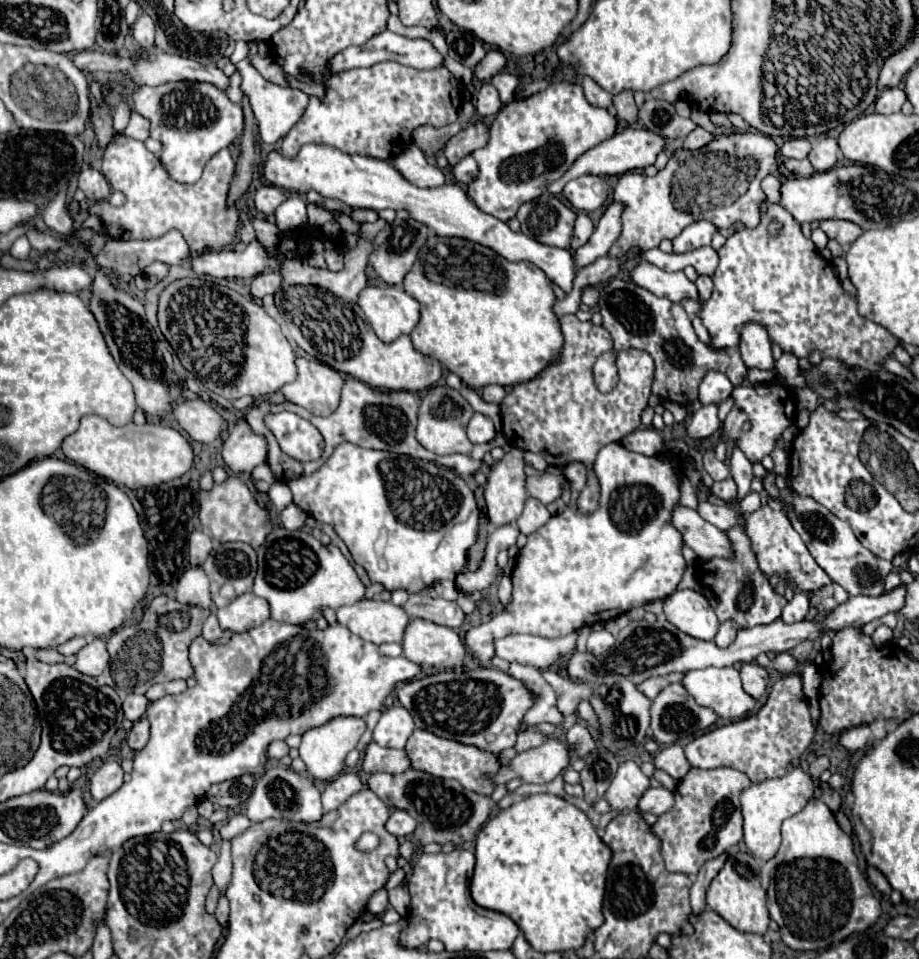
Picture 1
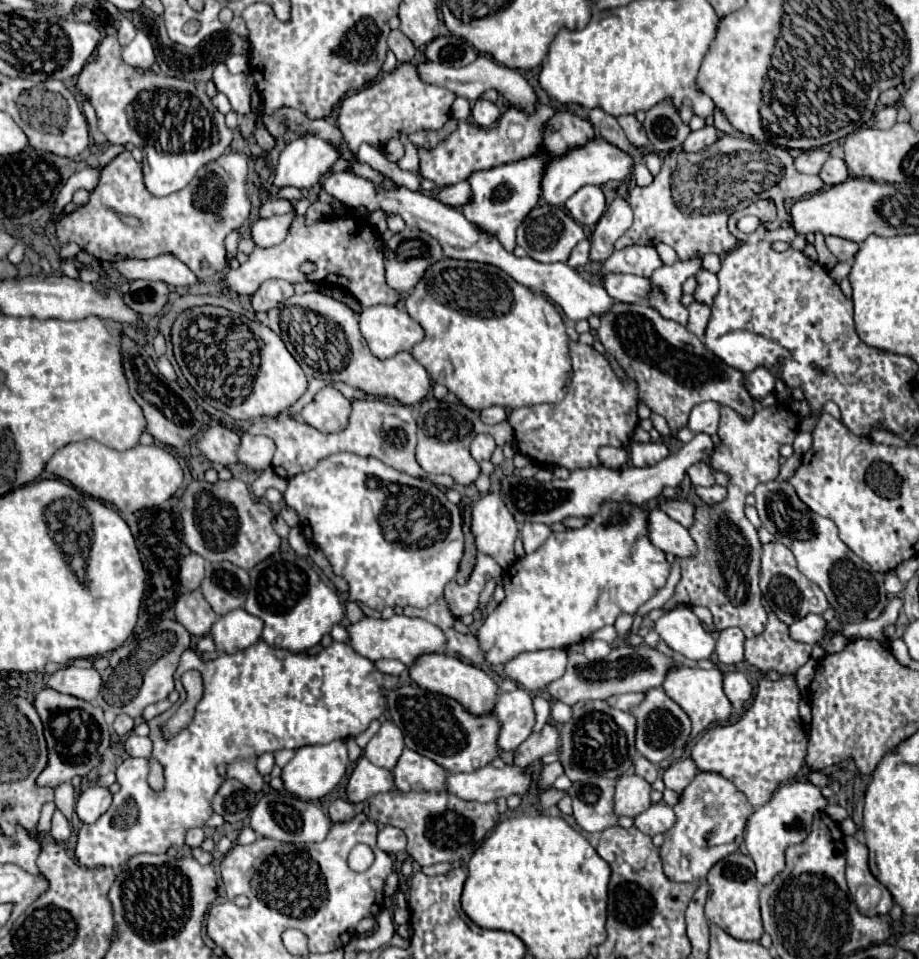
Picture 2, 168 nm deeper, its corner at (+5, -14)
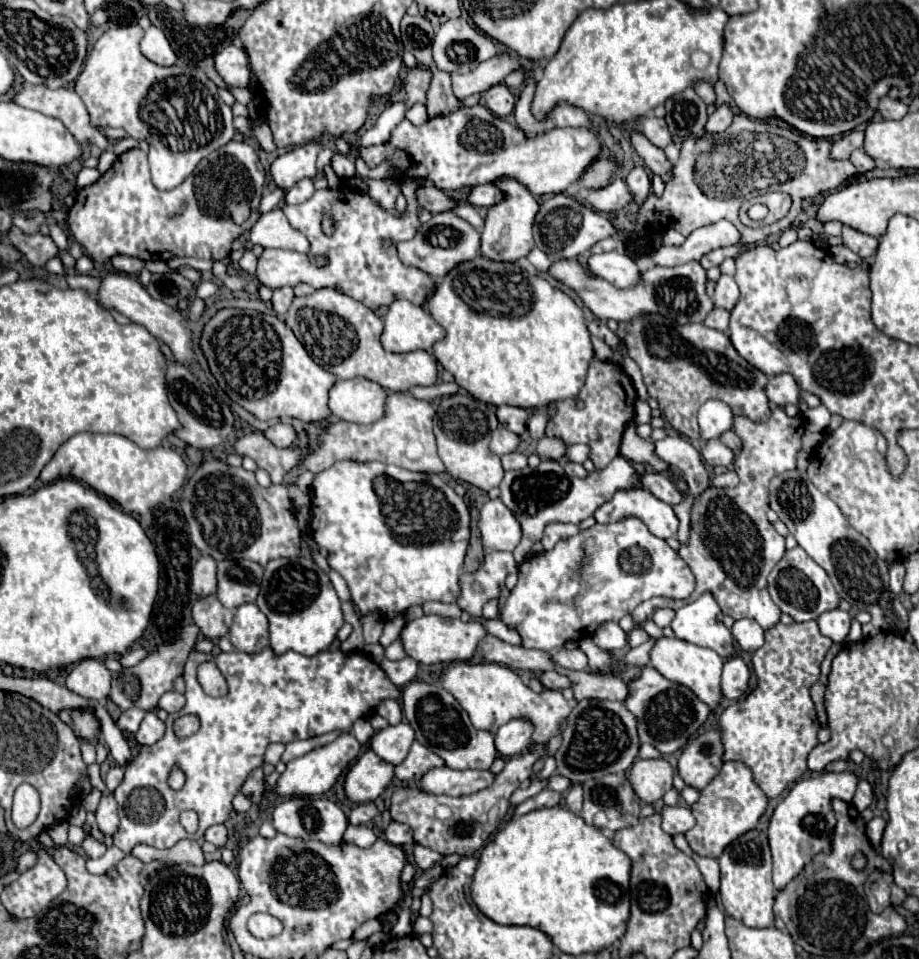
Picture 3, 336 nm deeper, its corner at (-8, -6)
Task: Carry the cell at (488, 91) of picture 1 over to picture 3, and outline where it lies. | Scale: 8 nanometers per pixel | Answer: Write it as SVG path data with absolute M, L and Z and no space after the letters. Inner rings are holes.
M504 84L492 86L482 94L482 98L484 98L484 104L500 118L506 118L514 110L514 102L516 102L516 96Z

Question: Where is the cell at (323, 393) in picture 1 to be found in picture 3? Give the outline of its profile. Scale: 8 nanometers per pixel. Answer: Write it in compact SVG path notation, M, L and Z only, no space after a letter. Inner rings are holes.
M338 378L330 390L328 408L332 416L344 422L356 424L372 424L384 412L386 392L380 384L370 382L366 378Z

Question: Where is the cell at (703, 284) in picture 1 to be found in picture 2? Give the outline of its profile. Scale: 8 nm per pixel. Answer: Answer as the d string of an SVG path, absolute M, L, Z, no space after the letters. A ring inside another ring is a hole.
M693 302L689 306L689 320L687 320L687 330L693 332L697 338L703 340L703 334L705 334L705 328L707 328L707 322L711 318L711 308L701 304L701 302Z

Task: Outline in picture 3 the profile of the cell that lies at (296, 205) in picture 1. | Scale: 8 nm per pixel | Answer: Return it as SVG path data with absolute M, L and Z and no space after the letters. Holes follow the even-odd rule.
M274 208L268 214L262 214L258 222L254 224L250 232L252 244L258 244L262 248L292 248L292 250L304 250L308 246L306 238L298 234L294 228L290 228L288 218L280 208Z

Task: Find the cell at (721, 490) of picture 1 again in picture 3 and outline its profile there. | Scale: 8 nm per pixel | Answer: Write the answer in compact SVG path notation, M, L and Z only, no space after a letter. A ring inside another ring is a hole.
M728 470L728 472L720 474L720 476L714 476L712 478L712 486L718 486L718 488L734 488L734 486L738 486L738 476L736 476L734 470Z

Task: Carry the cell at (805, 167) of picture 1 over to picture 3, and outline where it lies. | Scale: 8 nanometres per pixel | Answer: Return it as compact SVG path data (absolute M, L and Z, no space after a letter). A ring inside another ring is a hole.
M738 114L738 116L734 116L734 122L732 122L732 124L728 126L728 130L726 130L726 132L720 132L720 134L704 134L704 136L700 136L700 138L686 138L686 140L684 140L684 144L682 144L682 148L680 148L680 158L678 158L678 162L674 164L674 170L670 172L670 182L666 184L666 190L664 190L664 194L662 194L662 196L650 194L650 196L646 198L646 202L642 202L642 206L640 206L640 210L638 210L638 224L640 224L640 226L644 226L644 228L652 228L652 230L658 230L660 234L664 234L664 232L666 232L666 230L670 230L670 228L676 228L676 230L678 230L680 234L688 236L688 234L690 234L690 232L694 232L696 228L702 228L702 226L710 226L710 224L714 224L714 222L718 222L718 220L722 220L722 218L726 218L726 220L732 220L732 224L734 224L734 226L738 226L738 230L740 230L740 234L742 234L742 242L738 242L738 246L728 246L728 248L722 248L722 250L712 250L710 254L704 254L704 256L700 258L700 264L702 264L702 266L704 266L706 270L708 270L708 268L712 268L712 266L720 266L720 262L722 262L724 258L728 258L728 256L732 256L732 258L734 258L734 256L738 256L738 254L740 254L740 252L742 252L742 250L744 250L746 246L750 246L750 244L760 244L760 242L766 242L766 240L768 240L768 238L770 238L772 234L780 234L782 230L786 230L786 228L788 228L788 226L790 226L790 224L794 222L794 218L796 218L796 216L800 214L800 202L802 202L802 200L804 200L804 198L808 196L808 190L810 190L810 198L812 198L812 196L816 196L816 194L820 194L820 192L828 192L828 190L836 190L836 188L844 186L844 184L846 184L846 180L848 180L848 178L852 178L852 176L856 174L856 168L854 168L854 166L852 166L852 164L850 164L848 160L830 160L830 158L828 158L828 154L830 154L830 142L828 142L828 140L824 140L824 138L818 138L818 140L810 140L810 136L806 136L806 134L802 134L802 132L794 130L794 128L788 128L788 126L784 128L784 126L780 126L780 124L772 124L772 122L768 122L768 124L766 124L766 122L758 122L758 120L752 120L752 118L744 116L744 114ZM774 188L776 188L776 190L780 190L780 192L786 192L786 194L790 194L790 196L792 196L792 210L790 210L790 212L788 212L788 216L786 216L786 228L758 228L758 230L754 230L754 228L746 228L746 226L744 226L744 224L742 224L742 222L738 220L738 210L740 210L740 206L742 206L742 204L744 204L744 202L746 202L748 198L752 198L752 194L764 194L764 192L772 192Z

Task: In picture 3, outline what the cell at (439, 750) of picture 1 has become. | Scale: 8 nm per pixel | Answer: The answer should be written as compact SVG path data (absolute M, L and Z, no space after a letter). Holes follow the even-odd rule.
M414 742L406 760L396 766L396 778L412 784L412 782L422 780L422 776L428 770L440 768L440 766L444 766L444 762L442 762L442 758L438 758L438 754L434 754L432 750L428 750L420 742Z

